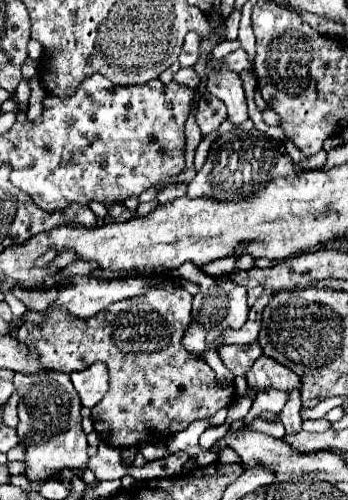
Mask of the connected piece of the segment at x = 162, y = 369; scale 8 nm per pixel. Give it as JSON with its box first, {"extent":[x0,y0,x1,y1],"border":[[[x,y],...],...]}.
{"extent":[16,290,234,448],"border":[[[152,290],[144,296],[120,300],[112,304],[108,310],[86,318],[76,320],[72,314],[64,310],[64,306],[56,306],[52,312],[46,314],[46,320],[40,324],[22,324],[16,330],[18,342],[34,348],[40,352],[40,362],[52,370],[60,372],[74,372],[80,366],[90,366],[94,362],[104,362],[110,372],[110,388],[106,396],[92,408],[92,422],[94,430],[98,432],[100,440],[114,448],[130,448],[130,446],[144,446],[144,444],[166,444],[172,434],[178,434],[188,428],[188,424],[196,420],[206,420],[214,416],[220,408],[230,406],[234,402],[234,384],[218,384],[216,372],[200,358],[192,358],[188,350],[184,350],[182,338],[192,322],[192,296],[182,290]]]}

